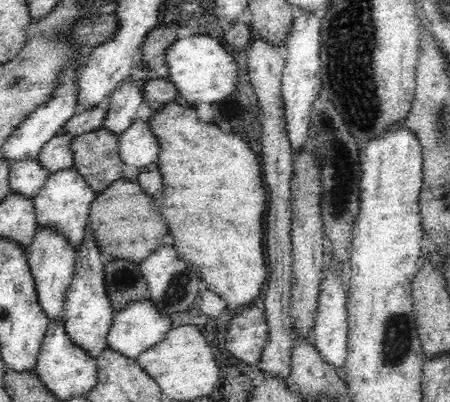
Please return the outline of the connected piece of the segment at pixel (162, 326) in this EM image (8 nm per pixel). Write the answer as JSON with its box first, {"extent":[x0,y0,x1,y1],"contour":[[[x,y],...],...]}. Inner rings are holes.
{"extent":[107,296,172,358],"contour":[[[150,296],[126,303],[120,311],[116,311],[111,329],[107,334],[107,346],[119,350],[120,354],[126,354],[128,358],[137,358],[141,352],[148,350],[148,347],[154,346],[156,342],[167,337],[168,331],[172,328],[171,316],[172,314],[161,310]]]}

